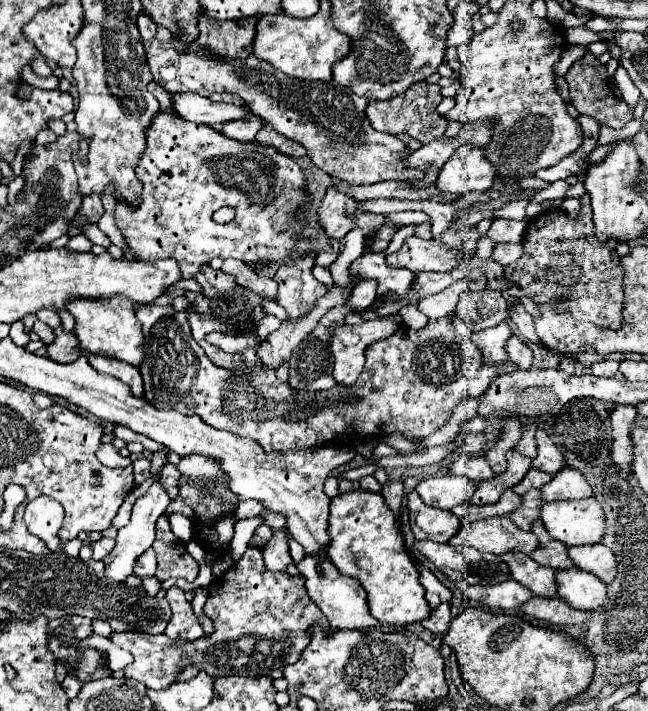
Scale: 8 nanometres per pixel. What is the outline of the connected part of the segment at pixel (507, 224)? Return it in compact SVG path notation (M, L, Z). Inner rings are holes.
M494 219L492 227L488 229L488 237L494 243L520 243L524 239L526 223L522 221L508 221L508 219Z

